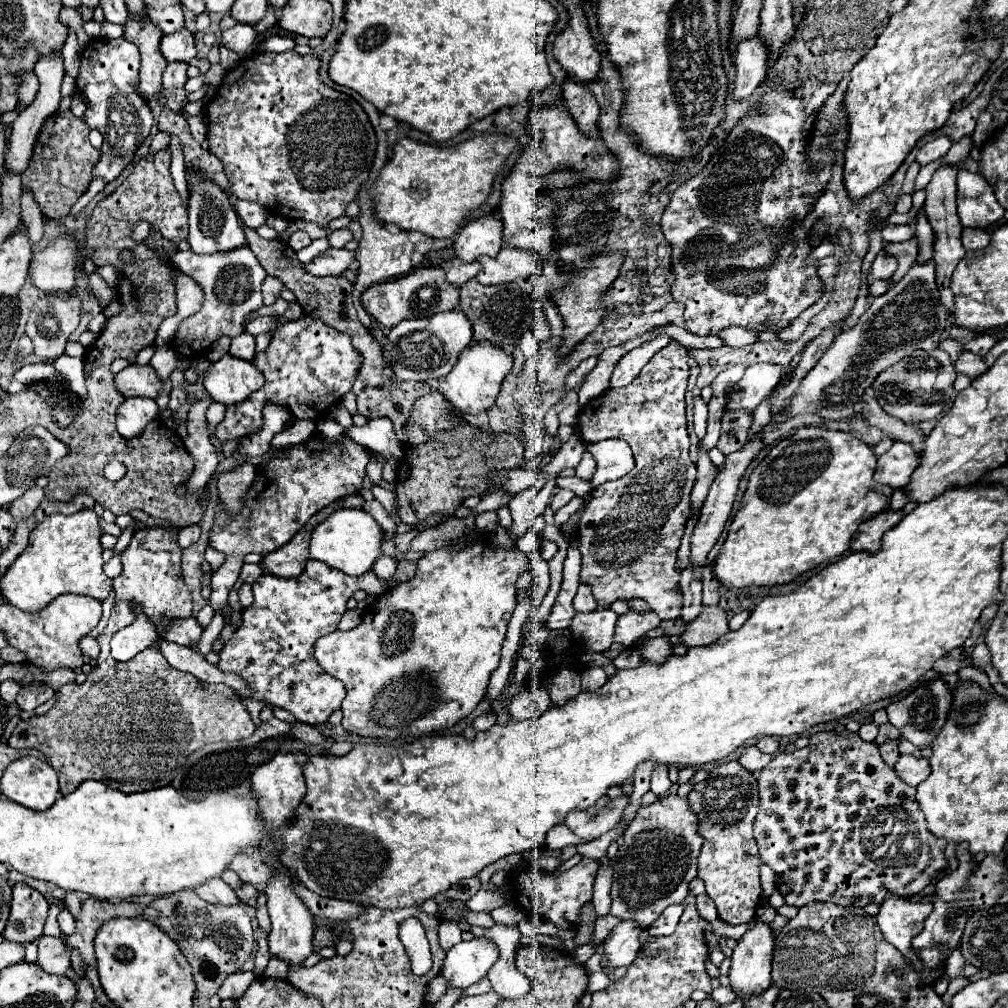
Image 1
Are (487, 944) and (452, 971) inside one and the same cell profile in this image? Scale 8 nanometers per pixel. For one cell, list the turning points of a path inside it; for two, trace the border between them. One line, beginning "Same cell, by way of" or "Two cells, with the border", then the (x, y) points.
Same cell, by way of (465, 955)

